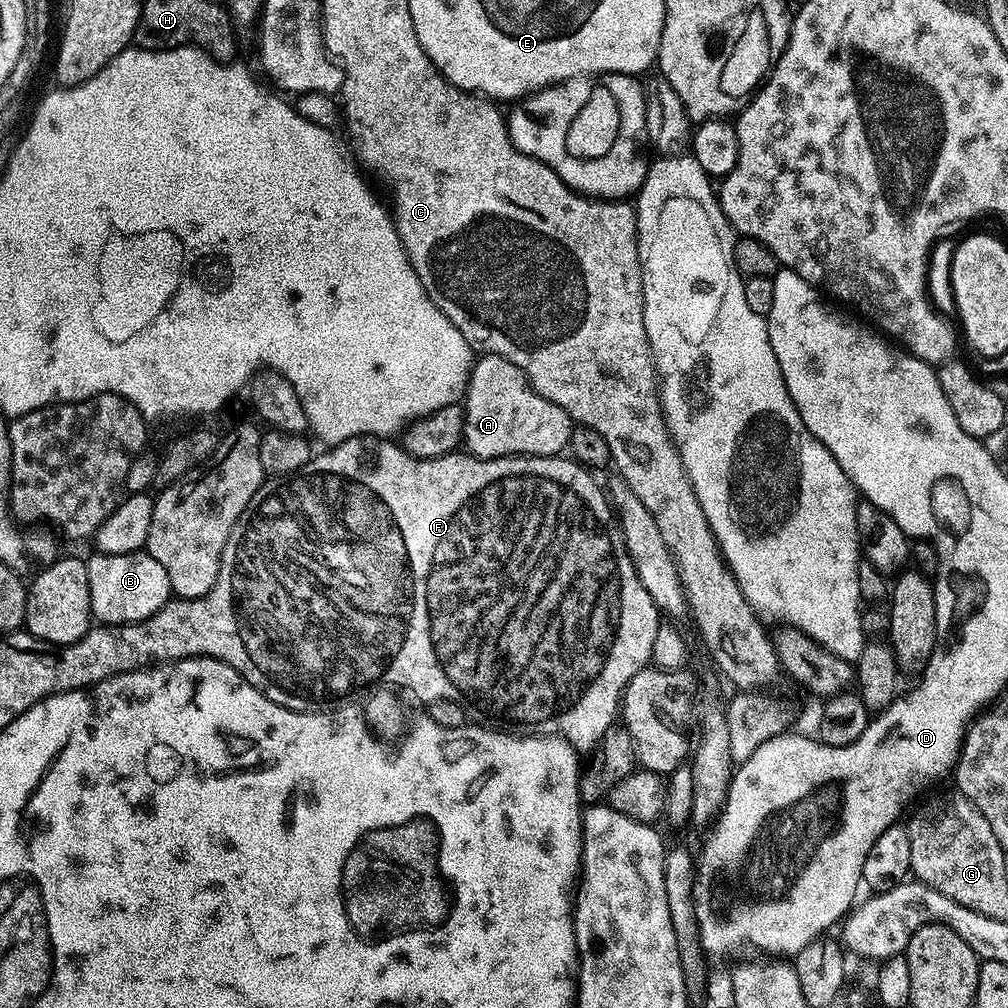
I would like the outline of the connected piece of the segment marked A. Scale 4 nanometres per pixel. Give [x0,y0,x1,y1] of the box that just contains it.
[462,355,574,460]

